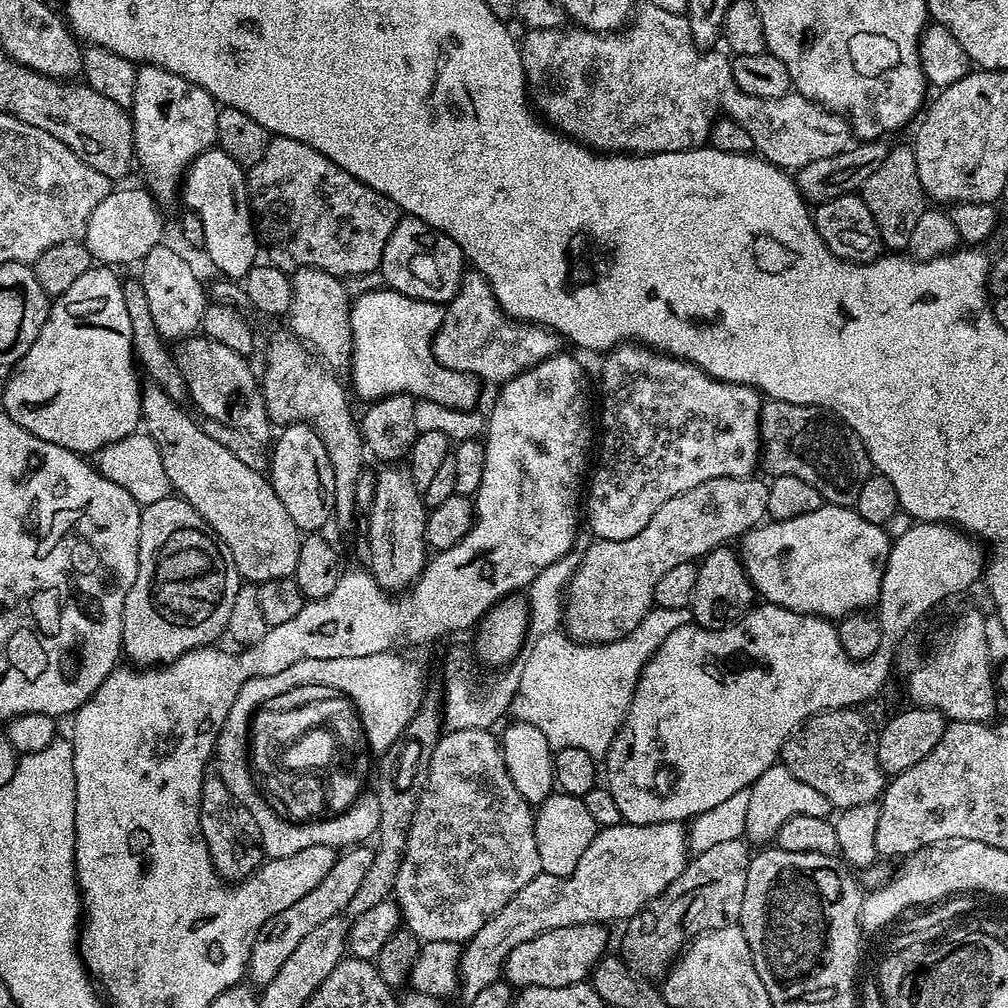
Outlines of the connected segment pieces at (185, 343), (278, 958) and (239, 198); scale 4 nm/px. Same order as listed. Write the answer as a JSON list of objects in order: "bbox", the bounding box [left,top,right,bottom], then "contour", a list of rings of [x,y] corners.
[{"bbox":[174,334,274,442],"contour":[[[193,334],[179,341],[175,345],[174,355],[188,387],[187,399],[196,403],[201,417],[222,422],[222,426],[238,430],[261,442],[273,439],[274,425],[266,414],[264,390],[257,373],[256,376],[252,373],[246,357],[203,334]]]},{"bbox":[247,847,374,986],"contour":[[[371,847],[352,848],[349,852],[341,851],[336,857],[330,874],[326,874],[326,878],[322,878],[322,882],[318,882],[318,886],[314,886],[310,894],[302,894],[302,898],[298,898],[294,906],[282,910],[282,914],[274,914],[274,918],[270,918],[270,922],[266,922],[262,930],[258,930],[258,938],[250,950],[248,959],[247,975],[250,980],[252,976],[253,985],[263,986],[271,982],[274,974],[282,970],[286,958],[294,954],[298,942],[302,942],[302,938],[306,938],[306,934],[310,934],[314,926],[326,922],[326,918],[334,918],[343,912],[350,898],[358,894],[358,886],[366,875],[366,870],[370,870],[370,862],[374,862],[374,851]]]},{"bbox":[182,146,258,282],"contour":[[[219,146],[210,147],[198,154],[198,158],[194,158],[194,162],[184,173],[182,204],[183,200],[183,207],[187,211],[196,212],[202,218],[203,255],[212,259],[212,264],[220,271],[221,277],[233,282],[243,281],[246,273],[258,260],[258,228],[254,223],[252,205],[248,202],[248,178],[245,169]]]}]

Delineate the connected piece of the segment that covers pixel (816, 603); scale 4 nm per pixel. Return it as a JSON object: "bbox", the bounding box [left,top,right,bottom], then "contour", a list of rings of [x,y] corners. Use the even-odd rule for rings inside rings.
{"bbox":[738,502,893,622],"contour":[[[825,502],[811,514],[785,520],[769,519],[751,528],[739,537],[738,555],[753,589],[759,595],[761,592],[767,603],[777,604],[786,610],[805,612],[808,616],[823,616],[836,622],[851,612],[871,609],[877,603],[892,543],[893,539],[881,525],[866,522],[866,518],[856,513],[855,507]]]}

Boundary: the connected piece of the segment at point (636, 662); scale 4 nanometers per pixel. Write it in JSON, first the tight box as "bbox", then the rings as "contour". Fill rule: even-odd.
{"bbox":[510,607,693,758],"contour":[[[653,607],[651,612],[646,614],[646,618],[642,622],[638,622],[638,626],[634,626],[634,630],[630,630],[630,634],[626,634],[620,640],[614,642],[606,642],[605,644],[581,644],[579,640],[573,640],[568,635],[567,631],[557,630],[550,634],[542,634],[535,637],[531,642],[532,649],[528,652],[528,657],[524,660],[524,665],[518,668],[520,677],[518,678],[518,690],[512,699],[510,709],[511,715],[516,720],[526,722],[530,726],[538,726],[538,730],[542,730],[542,735],[545,736],[546,742],[554,750],[569,748],[570,746],[578,746],[578,750],[586,750],[592,756],[597,758],[607,757],[610,746],[614,742],[614,738],[618,734],[618,730],[622,726],[622,722],[628,717],[628,707],[632,704],[634,698],[634,690],[638,686],[638,678],[642,674],[642,670],[646,666],[646,662],[658,650],[658,646],[662,646],[662,642],[666,642],[666,638],[670,638],[670,634],[674,634],[674,630],[678,630],[682,626],[693,623],[692,609],[687,608],[658,608]]]}

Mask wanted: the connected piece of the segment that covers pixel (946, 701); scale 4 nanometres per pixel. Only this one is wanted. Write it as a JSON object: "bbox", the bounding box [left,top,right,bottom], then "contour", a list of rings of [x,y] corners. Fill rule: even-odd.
{"bbox":[908,608,998,721],"contour":[[[968,608],[957,614],[956,621],[933,642],[932,649],[921,658],[920,664],[909,670],[908,696],[912,699],[909,701],[922,708],[938,710],[948,720],[991,721],[997,715],[998,695],[993,664],[986,646],[985,613]]]}

